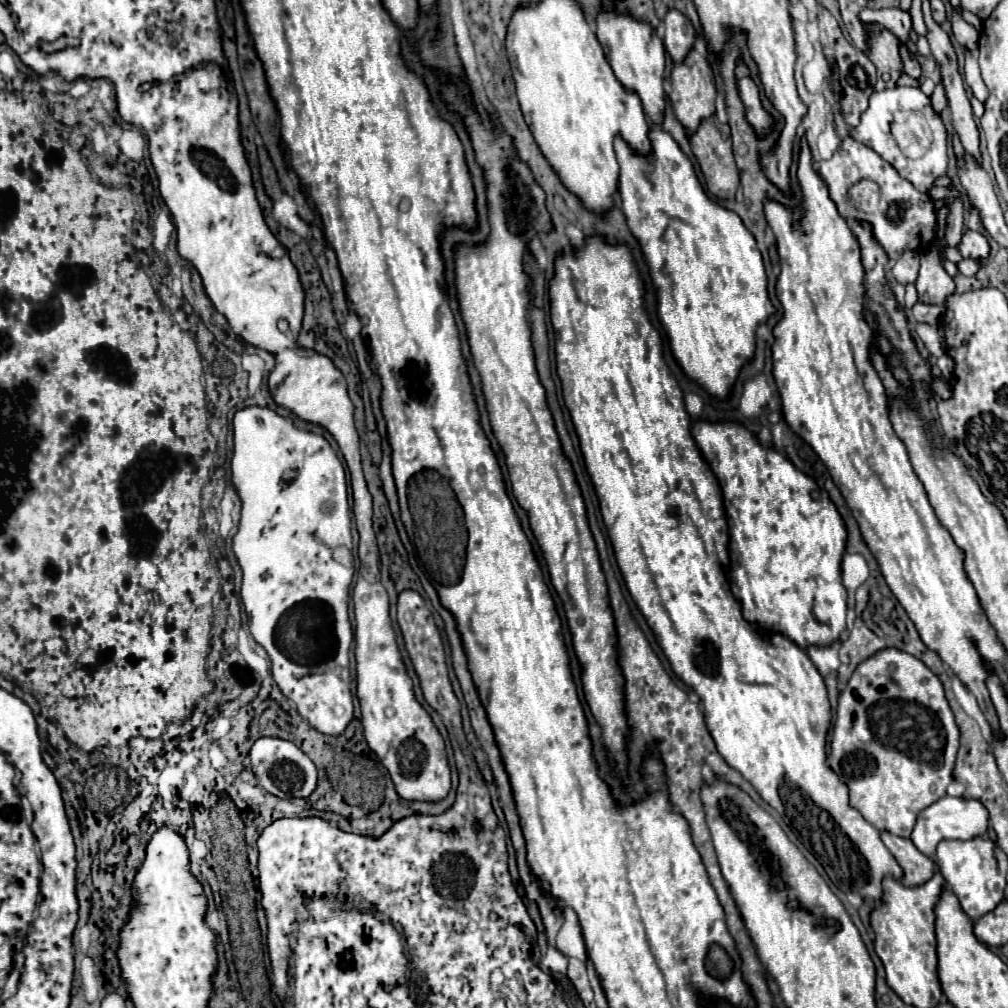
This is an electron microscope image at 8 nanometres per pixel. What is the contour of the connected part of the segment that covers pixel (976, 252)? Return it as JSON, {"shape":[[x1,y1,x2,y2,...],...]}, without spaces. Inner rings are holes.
{"shape":[[967,230,967,232,963,234,963,240,961,240,961,244,959,244,959,252,961,252,963,258,985,260,985,258,989,256,989,250,991,250,991,246,989,246,987,238,985,238,983,234,971,232,971,230]]}

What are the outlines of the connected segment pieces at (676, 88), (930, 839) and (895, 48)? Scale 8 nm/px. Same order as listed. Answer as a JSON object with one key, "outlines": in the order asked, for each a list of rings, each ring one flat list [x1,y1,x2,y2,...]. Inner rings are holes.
{"outlines":[[[691,50,685,58,685,62,675,64,671,72,671,104,677,120,683,124,687,134,693,134,703,118,709,118,715,114,715,98,717,98,717,86,713,80,713,68,705,56,701,56,697,50]],[[945,796,919,814,911,840,925,856,933,856,941,840,971,840,983,836,987,832,987,826,989,826,989,812,979,800]],[[869,24,869,58,877,66,877,76,879,76,875,90,893,88,899,74,903,72,897,36,893,36,879,24],[883,74,889,74,889,80,883,80,881,78]]]}

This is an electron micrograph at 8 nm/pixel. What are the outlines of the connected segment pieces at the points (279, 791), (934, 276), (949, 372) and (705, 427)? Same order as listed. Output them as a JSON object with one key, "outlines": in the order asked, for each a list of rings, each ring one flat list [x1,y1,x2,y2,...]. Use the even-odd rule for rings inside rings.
{"outlines":[[[263,736,255,740,255,744,249,750,251,768,259,784,277,798,307,798,317,784,317,768,311,762,307,754,303,754,293,742,281,740,281,738,269,738]],[[935,246,921,252,921,270,915,286,919,292,919,302,923,304,945,304,945,300,955,292,955,282,945,272,941,252]],[[944,354,940,356,936,360,936,365,944,378,949,378,953,375,955,363,949,355]],[[703,420,693,422,693,438,695,444,699,448,699,452,705,456,705,462,711,466,713,474,717,476,721,490,723,490,723,500,725,500,725,512,727,512,727,522,729,522,729,534,731,534,731,542,729,542,729,556,731,556,731,566,729,566,729,580,731,580,731,588,733,594,737,596,737,600,743,604,743,616,747,622,757,624,765,634,781,634,785,638,789,638,791,642,795,642,799,648,811,648,811,646,829,646,839,642,841,632,847,628,847,590,841,582,841,558,845,552,845,524,835,508,835,504,831,502,831,498,827,498,825,492,819,492,815,480,811,480,809,476,805,476,803,472,799,472,783,454,775,452,773,448,763,448,757,438,745,430,739,424,709,424]]]}

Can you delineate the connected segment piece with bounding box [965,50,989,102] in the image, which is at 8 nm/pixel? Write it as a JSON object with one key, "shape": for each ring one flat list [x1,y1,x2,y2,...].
{"shape":[[971,50,965,56,965,80,971,86,975,98,979,98,981,102,985,102,987,96,989,96,989,92,985,88,985,82,981,78,981,72,979,72,979,66,977,66,977,50]]}

